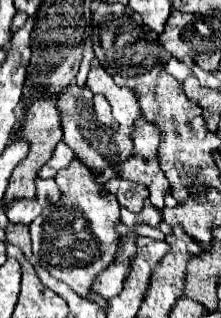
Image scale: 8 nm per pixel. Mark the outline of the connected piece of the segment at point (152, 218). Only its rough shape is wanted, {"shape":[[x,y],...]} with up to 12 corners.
{"shape":[[145,200],[147,214],[137,214],[139,224],[153,228],[161,222],[161,214]]}

